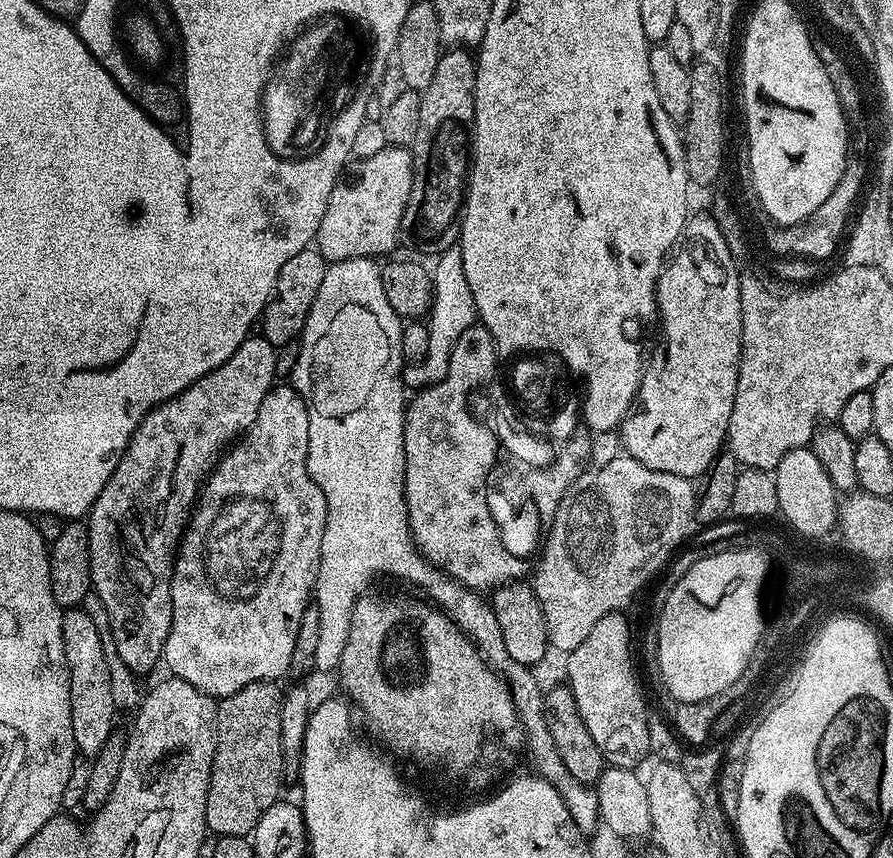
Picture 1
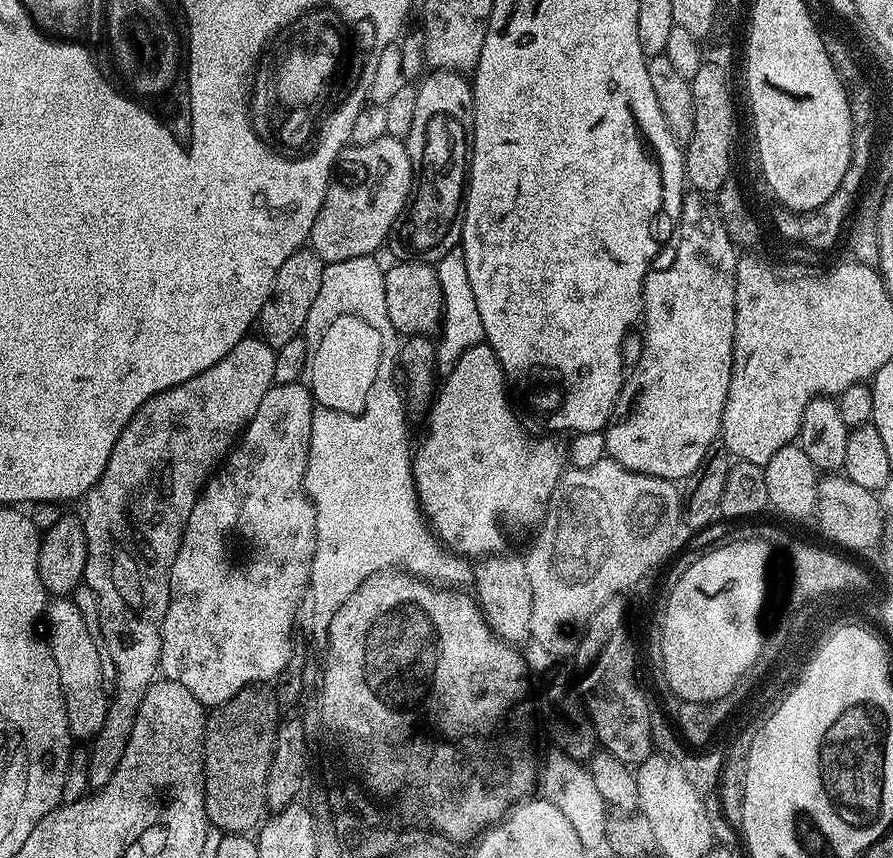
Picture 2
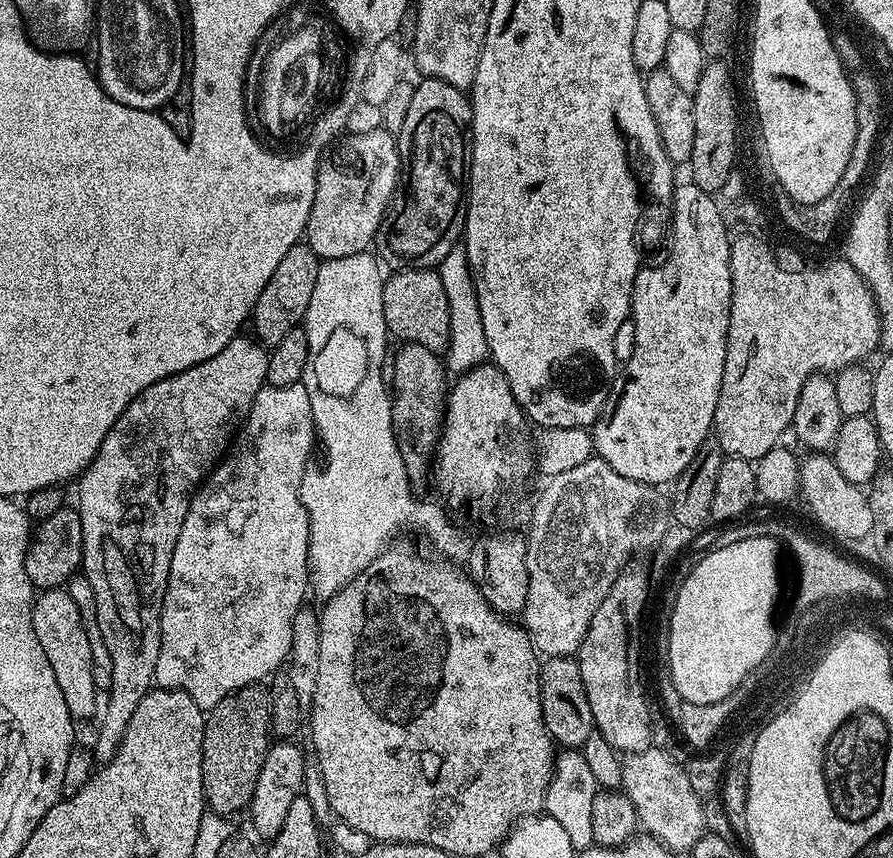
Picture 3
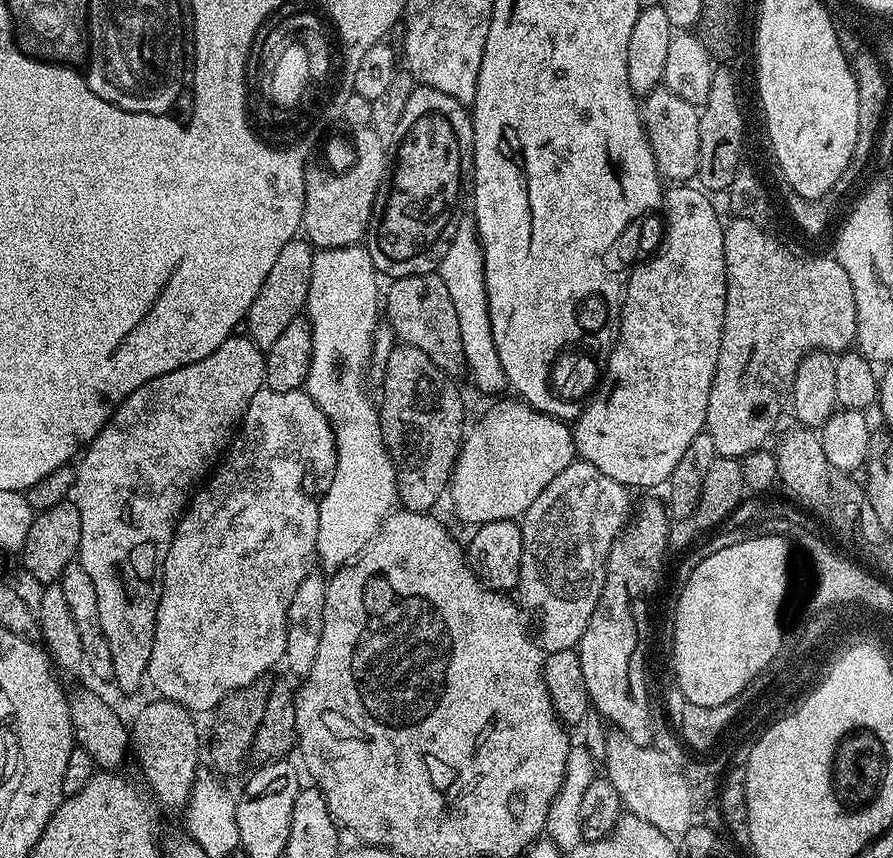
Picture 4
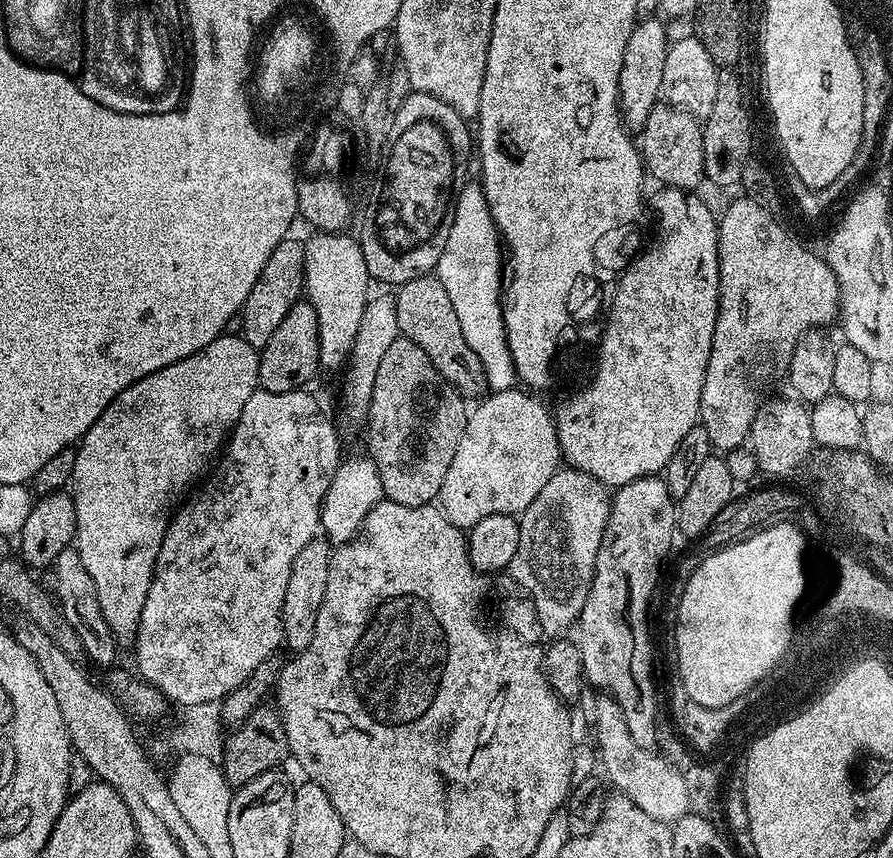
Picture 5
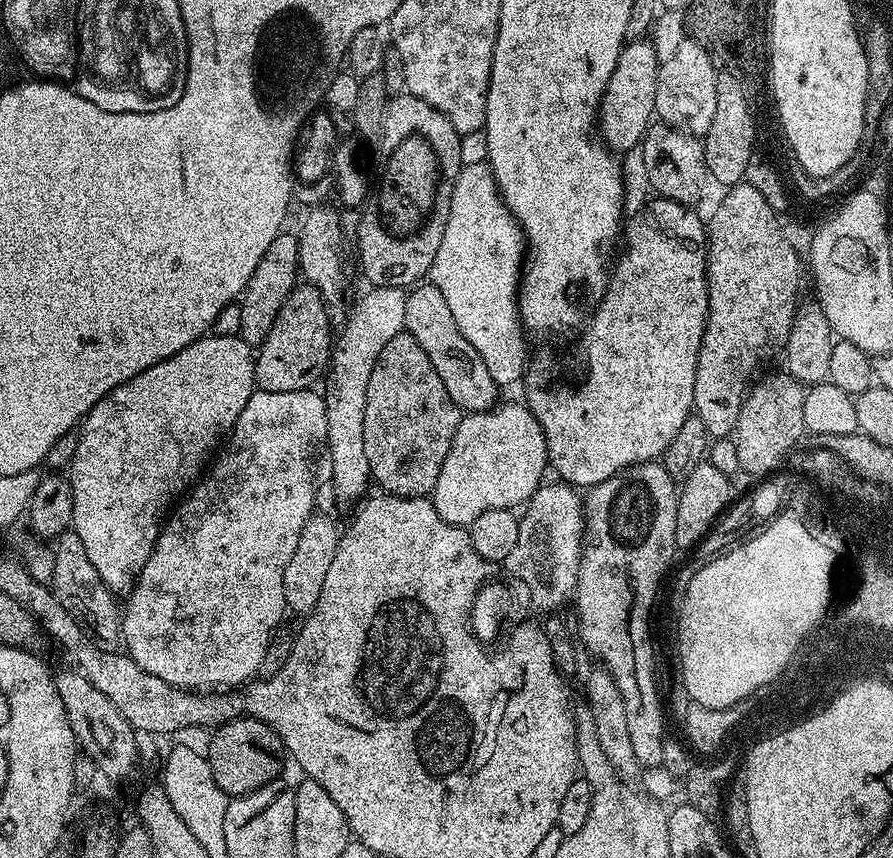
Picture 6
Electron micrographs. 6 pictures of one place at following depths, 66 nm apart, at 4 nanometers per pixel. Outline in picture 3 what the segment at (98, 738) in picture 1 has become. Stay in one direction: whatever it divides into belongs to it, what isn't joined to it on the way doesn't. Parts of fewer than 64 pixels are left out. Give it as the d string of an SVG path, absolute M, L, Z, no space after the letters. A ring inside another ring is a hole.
M67 587L43 589L32 601L32 632L54 669L54 678L58 678L58 690L62 690L62 698L66 698L66 710L70 710L76 722L88 720L92 715L95 717L98 712L98 689L94 686L90 638L86 638L85 619L74 598L70 598Z

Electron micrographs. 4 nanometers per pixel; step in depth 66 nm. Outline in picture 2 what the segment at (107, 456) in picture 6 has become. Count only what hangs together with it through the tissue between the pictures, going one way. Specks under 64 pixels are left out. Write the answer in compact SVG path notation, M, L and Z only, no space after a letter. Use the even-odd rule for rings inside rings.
M245 338L240 340L238 346L234 346L234 350L230 350L230 354L226 354L226 358L214 362L214 366L210 366L210 370L202 370L202 374L198 374L194 378L190 378L186 382L182 382L178 386L174 386L154 398L150 398L139 408L134 414L134 418L130 418L130 422L122 430L118 442L114 442L114 450L110 454L110 460L106 462L106 470L102 470L102 478L98 478L98 482L88 491L88 495L83 501L83 504L85 504L84 512L82 511L82 519L84 522L84 533L88 539L88 557L86 558L83 583L89 584L94 590L94 594L98 594L100 629L102 630L102 638L104 639L102 648L103 651L110 654L110 658L114 662L114 670L116 671L116 687L111 693L108 702L106 722L102 722L102 730L99 734L92 737L90 741L92 749L86 752L89 789L95 790L106 786L106 782L110 782L114 770L118 770L118 766L122 762L122 754L126 754L126 742L130 742L130 730L134 730L134 718L138 714L138 706L142 702L146 690L154 683L160 672L162 626L164 625L166 610L170 602L170 570L172 569L174 558L180 549L180 540L184 537L184 523L190 518L190 510L194 510L197 495L203 489L204 485L208 483L218 462L223 461L227 457L230 449L237 443L238 437L254 418L254 410L258 410L258 402L262 402L266 390L270 390L273 386L276 352L263 338L252 339Z

